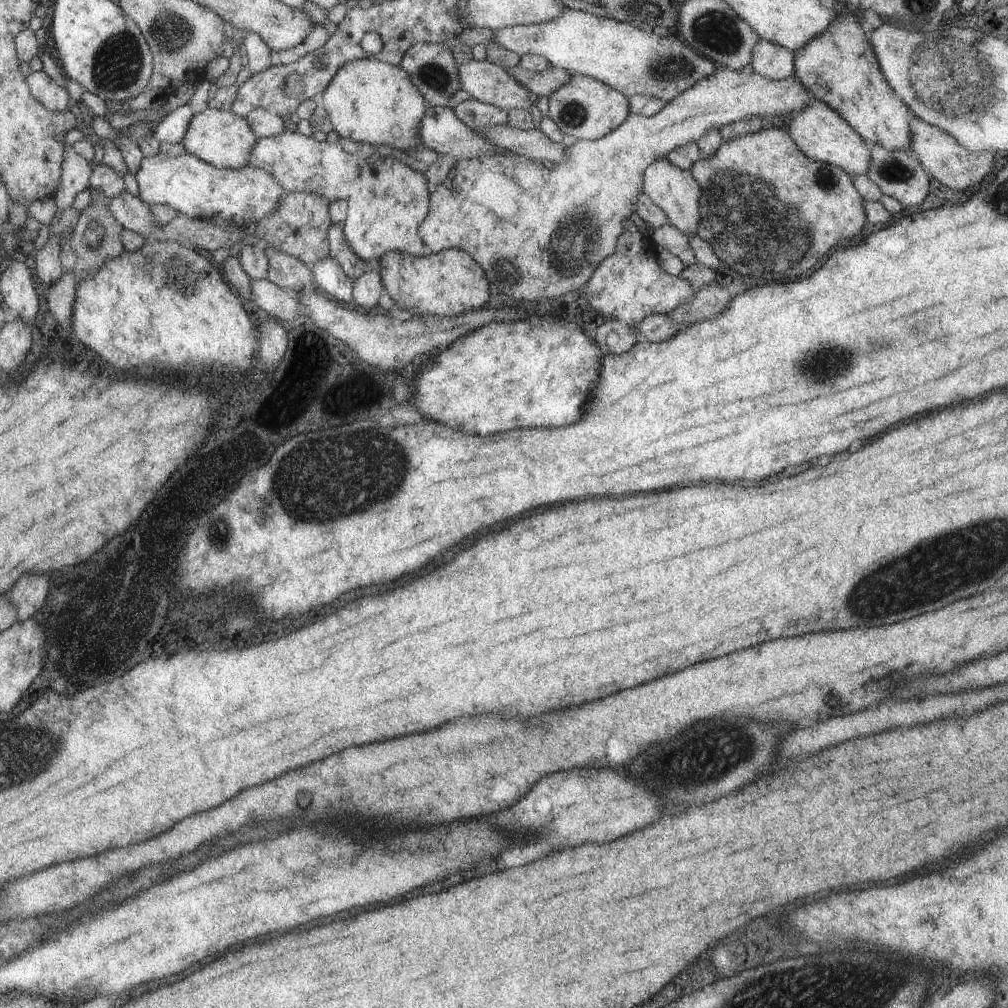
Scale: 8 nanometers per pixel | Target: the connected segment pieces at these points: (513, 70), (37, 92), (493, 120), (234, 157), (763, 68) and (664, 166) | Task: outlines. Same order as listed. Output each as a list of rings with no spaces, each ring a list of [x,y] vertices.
[[[520,65],[506,68],[506,72],[518,82],[522,84],[528,92],[536,94],[536,96],[550,96],[552,92],[556,92],[558,88],[562,88],[568,80],[570,80],[571,72],[562,70],[562,68],[550,67],[544,72],[528,72]]]
[[[43,69],[33,71],[26,80],[34,98],[37,98],[48,110],[62,111],[72,103],[68,90],[54,82]]]
[[[475,98],[460,102],[453,108],[455,115],[472,130],[484,130],[488,126],[508,125],[509,116],[507,111],[484,104]]]
[[[207,107],[192,116],[186,136],[182,138],[182,144],[185,144],[186,153],[200,158],[202,162],[207,162],[219,169],[240,170],[240,168],[250,165],[250,152],[256,146],[258,139],[254,136],[250,124],[242,116],[238,116],[230,110]]]
[[[766,40],[754,46],[750,64],[756,74],[778,82],[794,75],[794,53]]]
[[[665,157],[658,158],[648,165],[643,172],[643,190],[668,217],[669,223],[686,236],[697,234],[700,224],[700,200],[703,188],[696,182],[692,173],[674,166]]]

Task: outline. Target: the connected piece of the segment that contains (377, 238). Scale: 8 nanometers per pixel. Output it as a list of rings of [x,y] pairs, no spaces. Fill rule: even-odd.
[[[374,156],[362,162],[360,176],[347,198],[347,219],[344,222],[344,234],[348,246],[358,258],[378,267],[378,262],[388,250],[406,252],[412,256],[423,256],[431,253],[430,248],[419,235],[420,224],[430,212],[428,180],[425,174],[414,170],[408,164],[394,157]]]

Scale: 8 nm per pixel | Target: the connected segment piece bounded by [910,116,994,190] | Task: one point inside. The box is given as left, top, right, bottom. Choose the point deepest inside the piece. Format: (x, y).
(951, 164)

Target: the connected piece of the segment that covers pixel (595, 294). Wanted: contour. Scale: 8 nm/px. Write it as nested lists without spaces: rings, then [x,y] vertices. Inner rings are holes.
[[[630,218],[624,220],[624,232],[618,237],[616,252],[607,256],[589,278],[582,291],[590,306],[610,318],[634,328],[640,320],[674,310],[678,304],[694,298],[693,286],[679,276],[666,273],[658,264],[656,246],[638,230]]]

